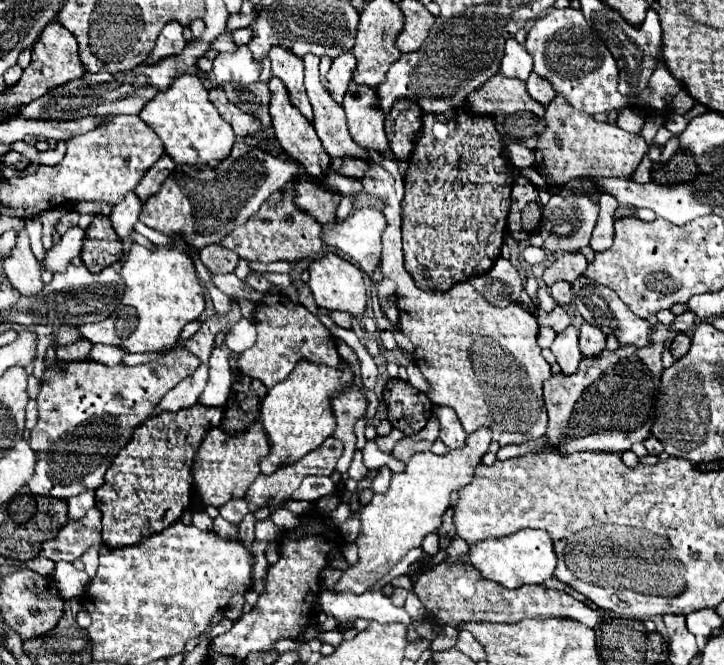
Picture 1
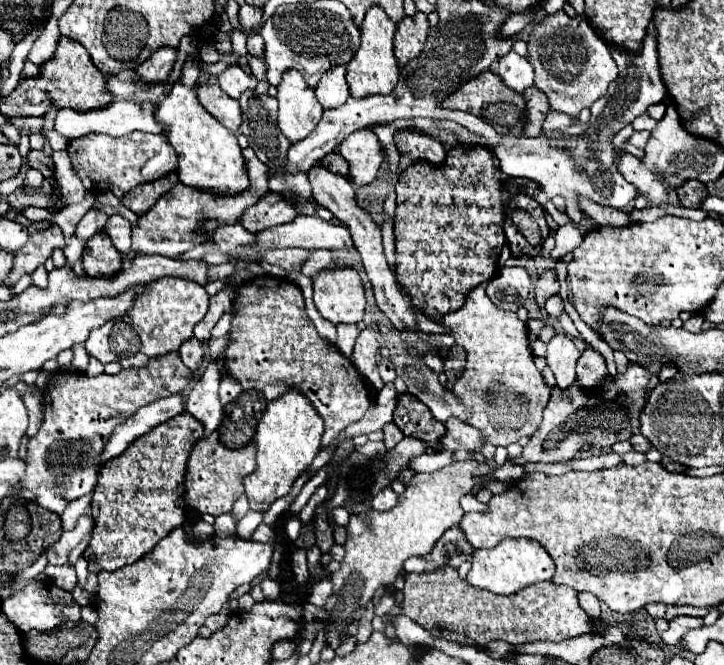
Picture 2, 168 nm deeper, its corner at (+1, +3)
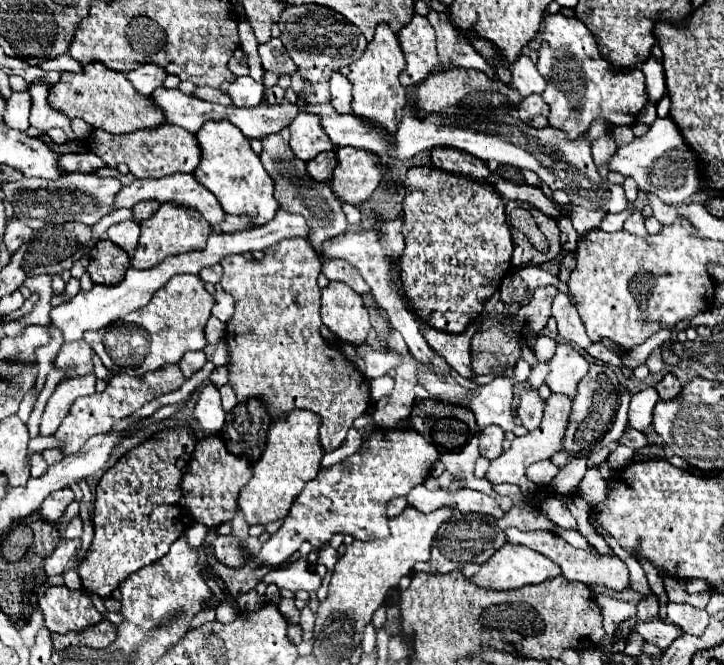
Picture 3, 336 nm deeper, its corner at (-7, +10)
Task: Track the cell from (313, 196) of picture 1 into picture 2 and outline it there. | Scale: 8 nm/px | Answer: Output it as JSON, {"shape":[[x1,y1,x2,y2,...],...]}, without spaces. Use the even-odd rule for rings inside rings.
{"shape":[[266,193,264,197,260,197,258,203,246,209,246,213,240,217,240,225,250,233,260,233,268,227,292,221,294,215,298,215,298,211,292,203,288,203,280,195]]}

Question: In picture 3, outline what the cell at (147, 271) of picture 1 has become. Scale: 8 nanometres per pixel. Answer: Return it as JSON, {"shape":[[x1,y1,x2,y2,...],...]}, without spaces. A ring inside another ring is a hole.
{"shape":[[176,276,152,296,148,306,114,322,114,326,108,326,106,330,86,332,84,340,88,340,106,368,130,368,132,374,142,376,164,364,180,362,184,352,202,350,206,346,204,326,212,306,214,296,204,288,200,276]]}

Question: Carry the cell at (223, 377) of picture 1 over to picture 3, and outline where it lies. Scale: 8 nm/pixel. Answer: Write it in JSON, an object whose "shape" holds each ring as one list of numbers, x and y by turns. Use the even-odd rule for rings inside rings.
{"shape":[[212,382,202,386,196,406,194,406,194,416,198,418,198,422,200,422,202,430,206,430,206,434,216,434,222,430,222,426,226,422,226,412,222,410,220,392]]}

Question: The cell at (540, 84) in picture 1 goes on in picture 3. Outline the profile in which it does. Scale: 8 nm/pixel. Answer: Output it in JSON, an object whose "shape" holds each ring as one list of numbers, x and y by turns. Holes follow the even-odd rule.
{"shape":[[532,94,524,98,518,106,518,118,536,128,544,128,548,124,548,114,550,114,550,108,540,94]]}

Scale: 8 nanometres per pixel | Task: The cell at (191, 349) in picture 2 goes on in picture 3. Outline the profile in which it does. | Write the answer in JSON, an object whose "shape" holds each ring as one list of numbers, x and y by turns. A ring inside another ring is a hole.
{"shape":[[202,350,198,352,186,352,180,360,180,368,186,374,186,378,190,378,194,372,198,372,202,366,206,364,206,354]]}

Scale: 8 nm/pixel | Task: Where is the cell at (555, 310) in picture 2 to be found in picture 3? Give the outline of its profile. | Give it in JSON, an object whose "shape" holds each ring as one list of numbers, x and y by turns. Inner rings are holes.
{"shape":[[558,294,552,302,552,316,558,322,558,334,562,338,566,338,574,348,584,350,588,346,592,346,592,340,586,336,584,324,578,318,576,306,570,304,566,294]]}

